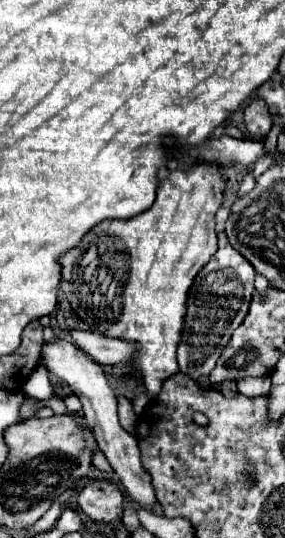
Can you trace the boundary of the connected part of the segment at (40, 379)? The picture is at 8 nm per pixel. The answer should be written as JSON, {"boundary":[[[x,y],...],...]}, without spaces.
{"boundary":[[[41,365],[35,369],[35,373],[31,373],[31,377],[27,379],[23,391],[29,395],[29,397],[37,397],[39,401],[47,401],[47,399],[55,399],[55,391],[49,383],[49,375],[47,375],[47,369],[43,369]]]}

